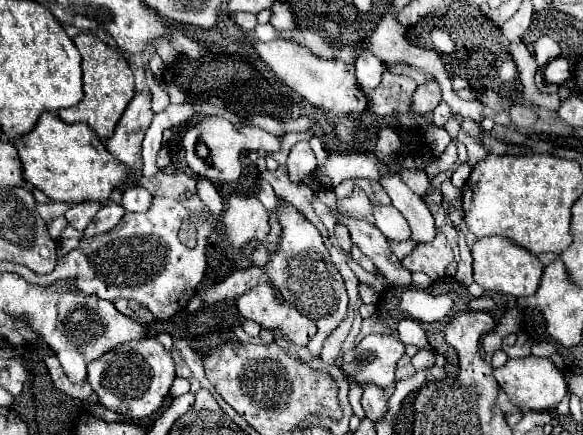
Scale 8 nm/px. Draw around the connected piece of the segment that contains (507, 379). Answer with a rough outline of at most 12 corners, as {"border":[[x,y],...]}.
{"border":[[509,358],[495,380],[521,410],[551,410],[567,394],[549,358]]}

